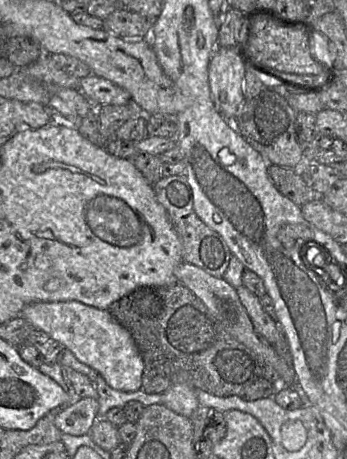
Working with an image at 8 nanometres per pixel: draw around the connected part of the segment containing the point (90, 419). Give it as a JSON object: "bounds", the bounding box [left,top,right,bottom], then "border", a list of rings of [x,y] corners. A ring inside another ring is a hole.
{"bounds":[54,398,100,435],"border":[[[80,398],[55,417],[54,425],[65,434],[89,435],[97,420],[99,408],[100,404],[96,398]]]}

